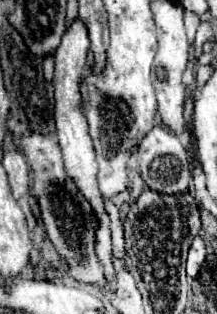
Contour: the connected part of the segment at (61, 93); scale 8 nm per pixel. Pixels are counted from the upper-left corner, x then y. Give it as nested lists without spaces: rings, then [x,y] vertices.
[[[77,19],[71,29],[63,35],[63,41],[59,49],[55,51],[55,123],[57,123],[57,135],[59,135],[59,145],[63,149],[63,159],[65,159],[65,171],[67,175],[75,181],[79,191],[89,199],[97,219],[97,257],[105,267],[105,275],[111,285],[115,285],[115,271],[111,265],[111,229],[109,229],[109,215],[103,209],[103,197],[99,193],[97,185],[97,161],[95,161],[95,151],[91,145],[91,137],[87,131],[87,119],[81,111],[81,93],[79,93],[79,83],[83,69],[87,65],[87,51],[89,51],[89,37],[85,25]]]

